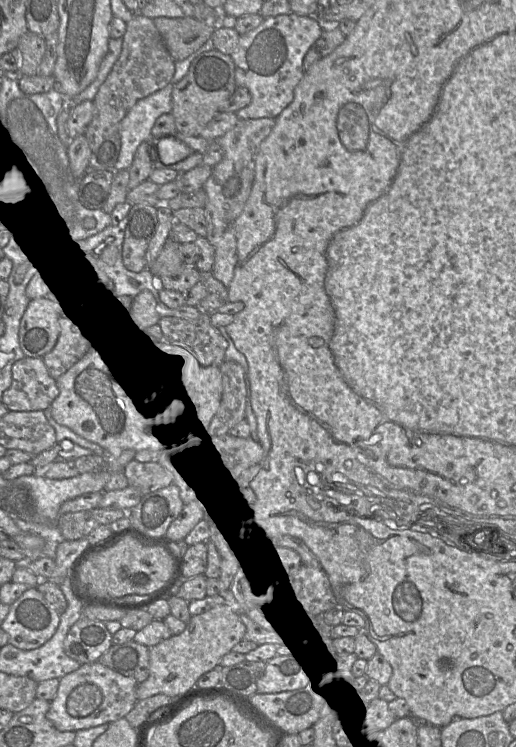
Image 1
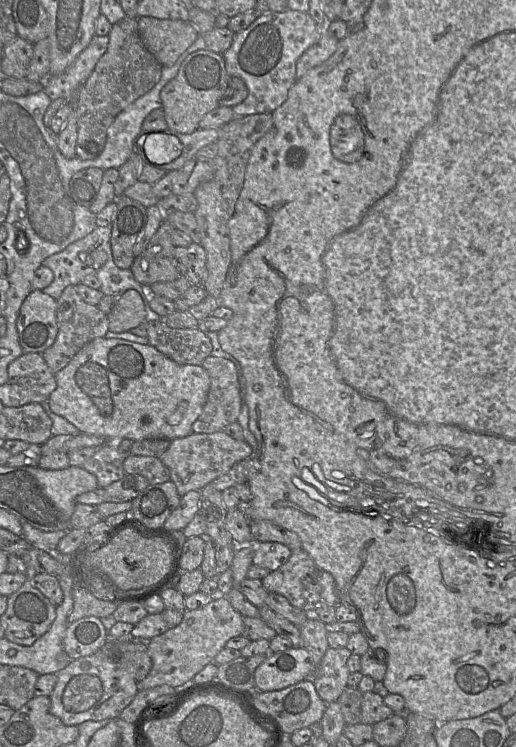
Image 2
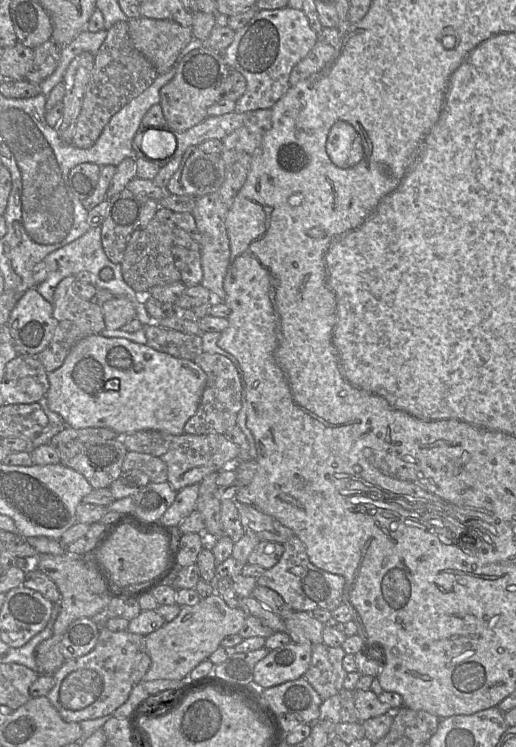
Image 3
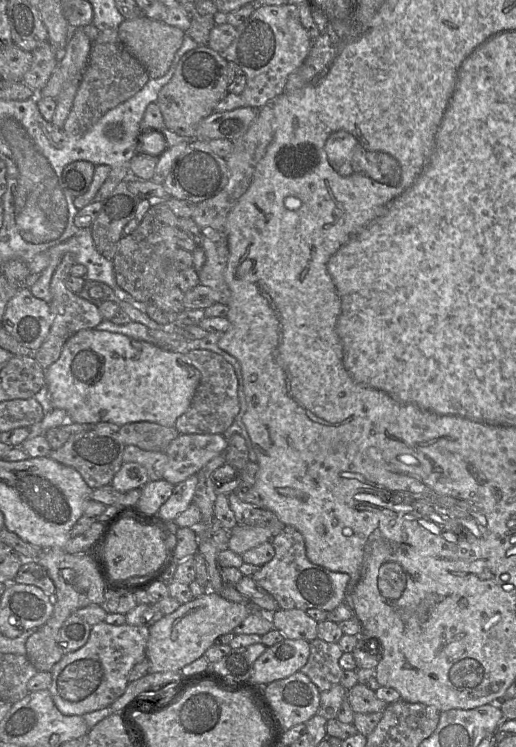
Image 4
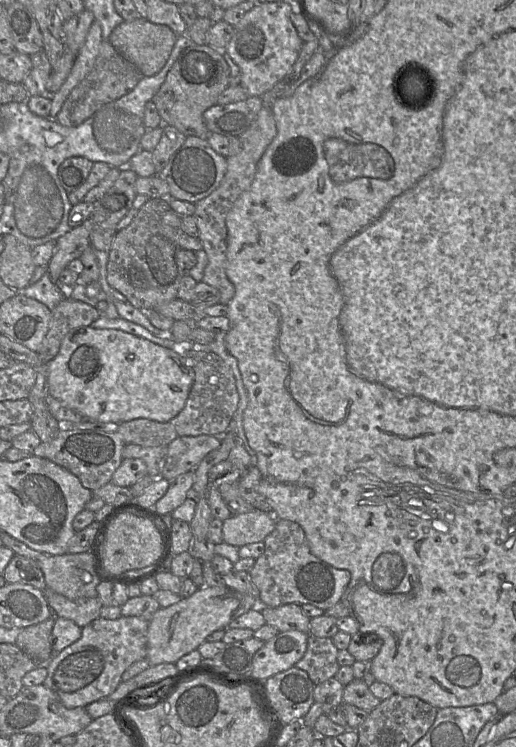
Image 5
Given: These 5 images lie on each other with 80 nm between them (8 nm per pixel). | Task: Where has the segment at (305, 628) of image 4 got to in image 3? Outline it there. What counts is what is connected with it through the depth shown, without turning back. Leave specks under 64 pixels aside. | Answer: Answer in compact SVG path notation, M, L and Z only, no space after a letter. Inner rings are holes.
M294 611L283 620L290 642L310 646L323 643L322 631L325 624L318 621L310 612Z

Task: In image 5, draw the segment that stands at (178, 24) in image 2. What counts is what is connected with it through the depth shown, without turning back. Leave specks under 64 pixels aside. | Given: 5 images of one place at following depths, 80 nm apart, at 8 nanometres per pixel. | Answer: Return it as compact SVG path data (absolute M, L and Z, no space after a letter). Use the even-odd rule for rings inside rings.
M137 18L116 26L108 41L147 77L154 76L163 69L177 37L166 25Z

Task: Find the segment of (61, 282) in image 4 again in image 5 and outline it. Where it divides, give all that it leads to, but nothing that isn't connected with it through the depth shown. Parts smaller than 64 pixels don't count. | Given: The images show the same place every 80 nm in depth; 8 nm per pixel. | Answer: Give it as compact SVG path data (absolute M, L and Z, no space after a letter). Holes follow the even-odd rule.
M91 217L81 225L71 228L66 234L57 239L56 248L48 264L51 279L58 284L61 272L68 264L80 258L83 251L90 246L90 232L92 230ZM64 298L53 310L50 328L38 352L40 364L47 365L58 354L64 337L73 330L91 326L101 316L97 308Z

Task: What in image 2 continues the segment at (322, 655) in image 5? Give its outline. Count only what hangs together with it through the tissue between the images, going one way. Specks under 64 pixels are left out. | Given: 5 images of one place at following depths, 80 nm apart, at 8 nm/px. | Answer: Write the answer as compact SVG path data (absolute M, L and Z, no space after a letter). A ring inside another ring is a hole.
M329 647L315 666L312 681L319 697L326 703L336 702L347 687L350 674L347 660L352 654L347 648Z

